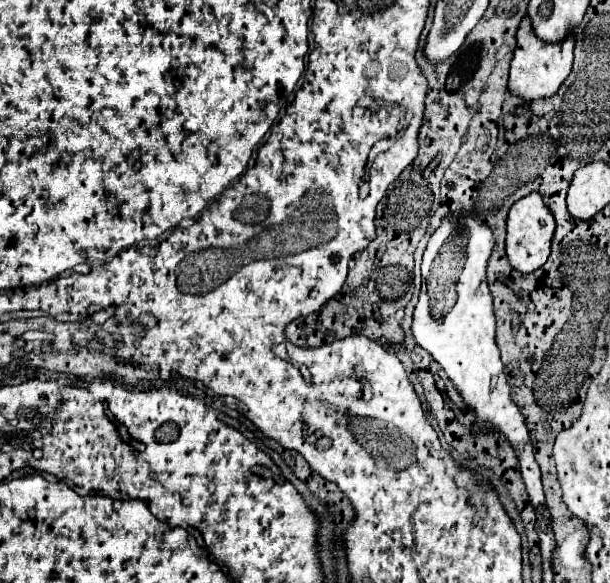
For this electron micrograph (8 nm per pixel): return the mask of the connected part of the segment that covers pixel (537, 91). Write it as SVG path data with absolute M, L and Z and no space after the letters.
M523 17L519 31L517 31L517 49L515 49L515 55L513 55L513 61L511 61L509 91L513 95L529 99L529 101L553 95L571 71L573 47L575 47L575 33L573 31L559 43L545 43L533 33L531 19Z

